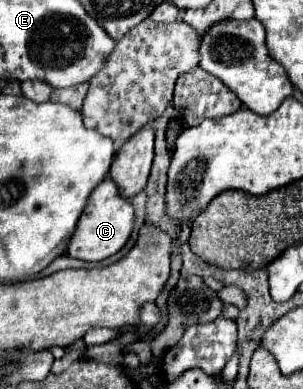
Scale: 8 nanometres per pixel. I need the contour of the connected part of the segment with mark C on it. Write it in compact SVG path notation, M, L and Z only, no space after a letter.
M106 178L94 188L94 192L88 198L88 204L76 226L76 232L68 244L68 256L86 262L100 262L122 250L132 230L134 230L134 206L128 200L124 200L118 192L118 186L110 178Z

